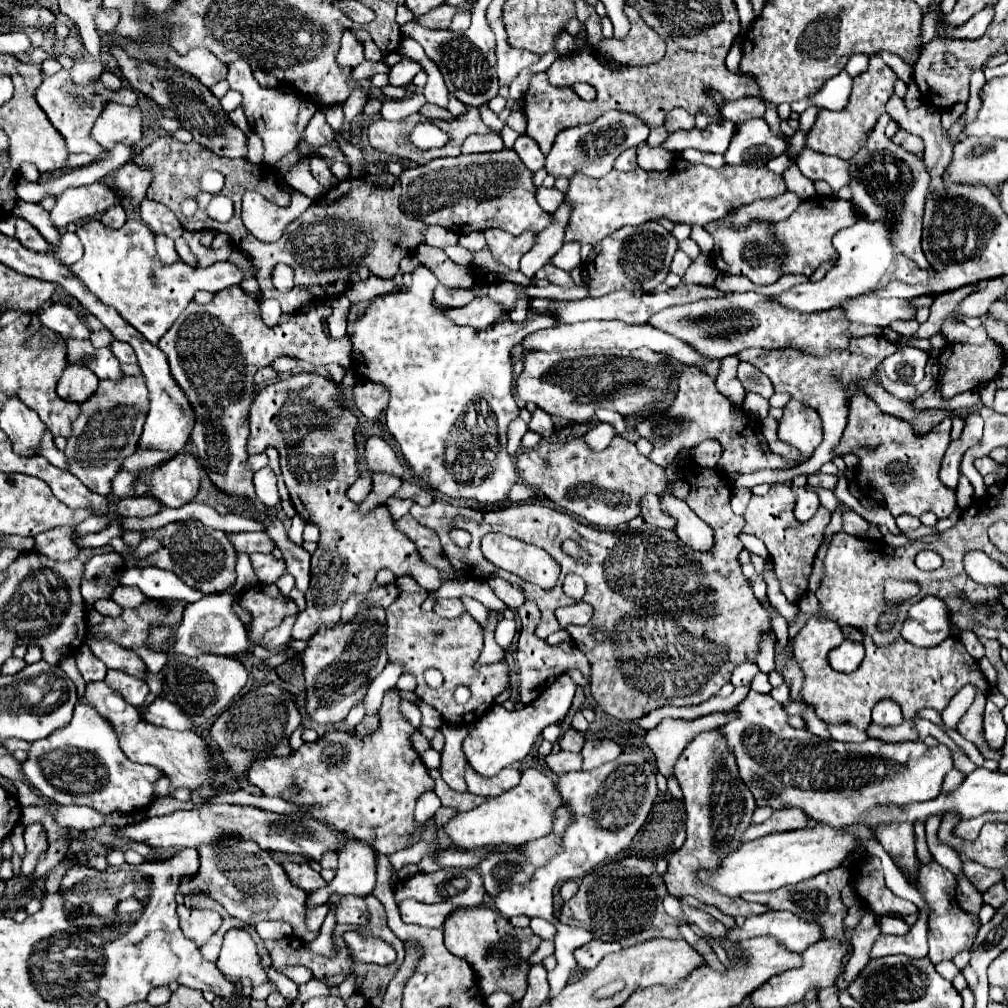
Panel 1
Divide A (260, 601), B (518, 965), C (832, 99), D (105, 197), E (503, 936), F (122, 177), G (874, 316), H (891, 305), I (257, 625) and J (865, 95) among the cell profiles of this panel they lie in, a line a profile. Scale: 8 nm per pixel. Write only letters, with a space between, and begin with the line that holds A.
A I
B E
C
D
F
G H
J

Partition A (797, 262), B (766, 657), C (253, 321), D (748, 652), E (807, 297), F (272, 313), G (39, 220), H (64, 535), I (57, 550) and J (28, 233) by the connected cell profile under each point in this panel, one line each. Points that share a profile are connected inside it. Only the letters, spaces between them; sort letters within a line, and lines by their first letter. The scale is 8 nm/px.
A
B
C
D
E
F
G
H I
J

